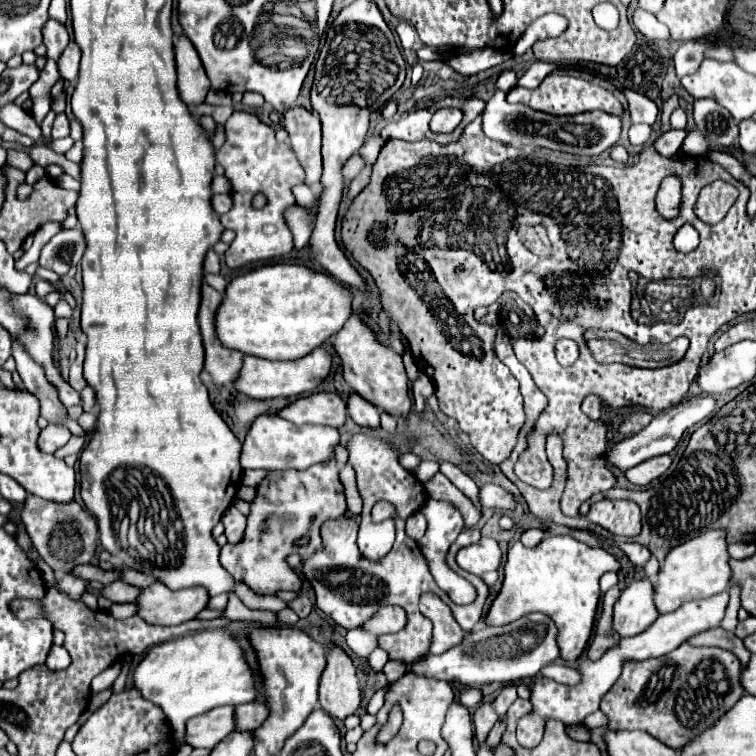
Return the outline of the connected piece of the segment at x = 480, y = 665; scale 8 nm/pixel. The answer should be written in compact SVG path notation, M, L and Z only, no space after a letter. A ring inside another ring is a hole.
M535 612L507 626L499 626L499 628L485 626L483 630L471 632L465 636L463 644L439 656L421 658L413 662L409 668L429 678L481 686L487 682L515 682L523 678L533 678L545 664L551 664L557 658L559 658L557 626L553 624L553 620L549 620L549 616Z

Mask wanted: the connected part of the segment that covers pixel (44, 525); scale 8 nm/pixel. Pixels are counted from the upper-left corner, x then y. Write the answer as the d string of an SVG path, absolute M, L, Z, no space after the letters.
M29 494L21 510L21 520L35 550L55 574L71 572L77 564L89 564L93 560L97 548L97 520L77 502L57 504Z

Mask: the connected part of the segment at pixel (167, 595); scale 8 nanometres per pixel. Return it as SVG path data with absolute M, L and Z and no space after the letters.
M151 584L141 590L137 596L137 616L141 616L149 624L157 626L175 626L187 620L193 620L197 612L201 612L207 604L209 596L205 588L185 588L185 590L169 590L163 584Z

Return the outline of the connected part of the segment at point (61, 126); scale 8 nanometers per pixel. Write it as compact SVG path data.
M61 112L61 114L57 114L57 118L55 118L55 124L53 124L53 138L57 140L57 138L65 138L65 136L69 136L69 120L67 120L67 114L65 112Z

